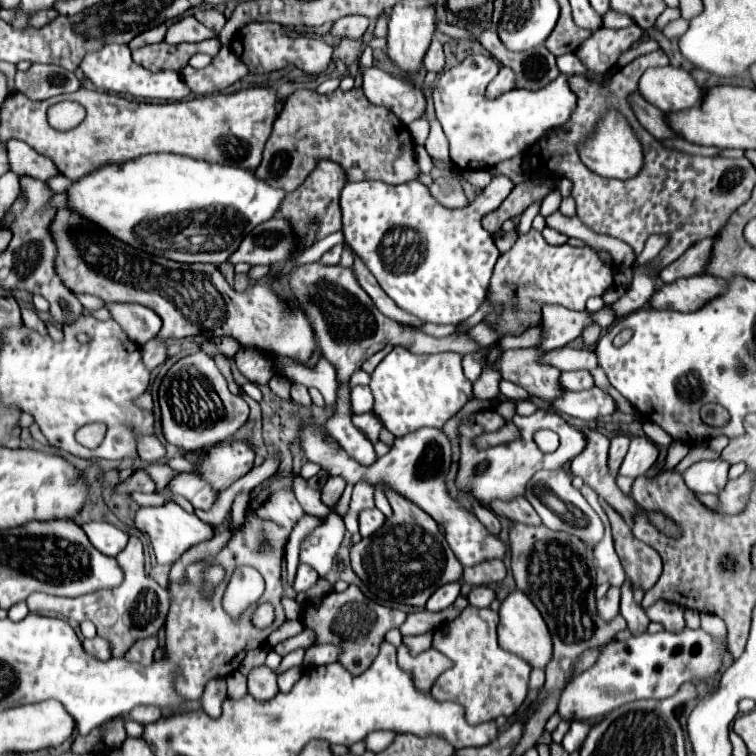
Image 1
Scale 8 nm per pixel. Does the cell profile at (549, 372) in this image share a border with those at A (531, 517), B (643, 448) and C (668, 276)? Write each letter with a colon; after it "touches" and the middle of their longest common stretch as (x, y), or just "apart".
A: apart
B: apart
C: apart

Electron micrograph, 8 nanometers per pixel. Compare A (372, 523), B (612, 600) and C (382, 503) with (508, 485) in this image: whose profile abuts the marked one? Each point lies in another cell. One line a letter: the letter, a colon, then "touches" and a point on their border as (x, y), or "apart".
A: apart
B: apart
C: apart

